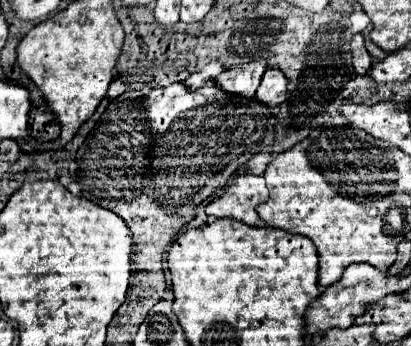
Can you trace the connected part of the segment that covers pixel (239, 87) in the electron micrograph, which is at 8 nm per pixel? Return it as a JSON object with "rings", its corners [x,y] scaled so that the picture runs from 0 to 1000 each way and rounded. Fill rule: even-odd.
{"rings":[[[625,168],[606,185],[586,185],[586,191],[567,191],[557,202],[543,202],[523,225],[523,243],[538,249],[547,266],[582,272],[596,283],[616,283],[645,202],[650,202],[650,179]]]}

